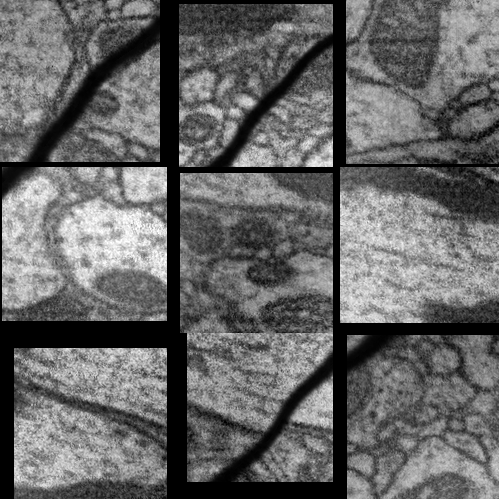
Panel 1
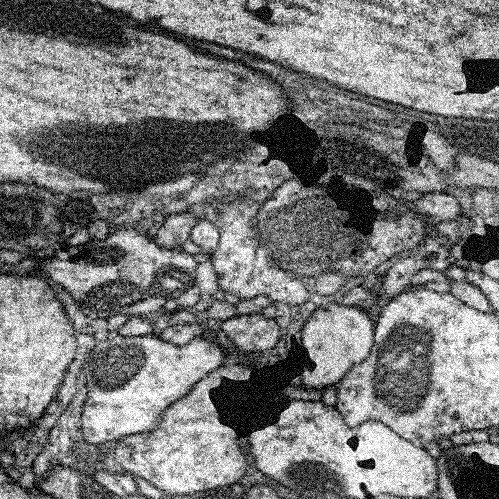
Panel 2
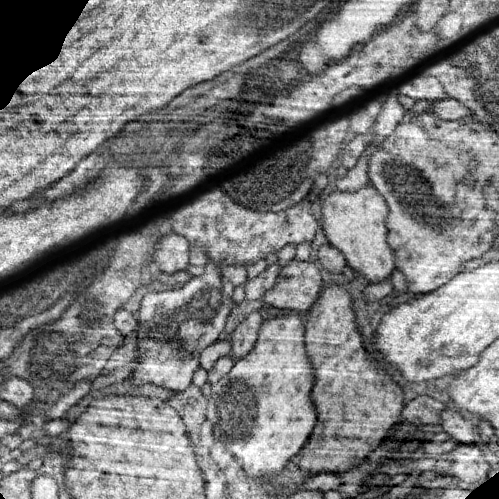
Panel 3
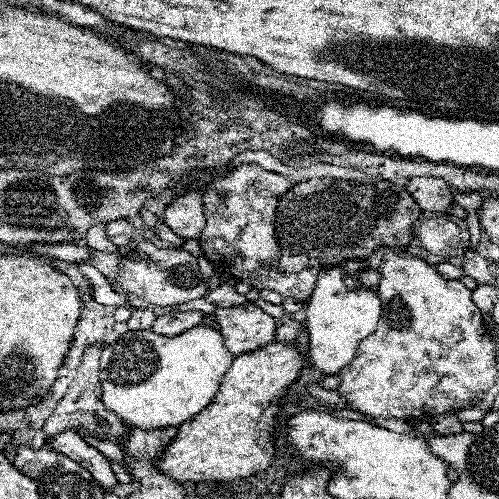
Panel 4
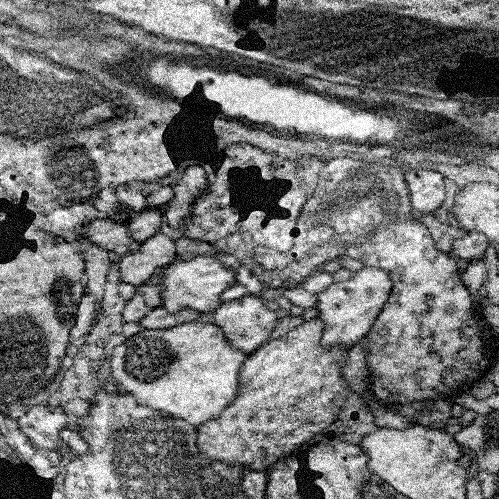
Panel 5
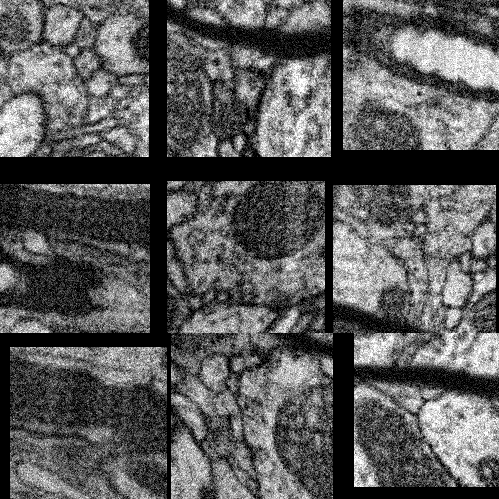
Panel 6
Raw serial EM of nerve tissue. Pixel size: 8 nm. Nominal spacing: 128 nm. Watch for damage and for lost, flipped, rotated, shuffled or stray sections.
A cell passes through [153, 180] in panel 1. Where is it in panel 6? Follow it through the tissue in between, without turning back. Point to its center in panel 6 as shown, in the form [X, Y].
[17, 131]

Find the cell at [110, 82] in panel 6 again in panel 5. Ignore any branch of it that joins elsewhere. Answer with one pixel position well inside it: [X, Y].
[474, 247]

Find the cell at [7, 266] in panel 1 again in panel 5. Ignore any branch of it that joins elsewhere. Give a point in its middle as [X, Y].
[290, 388]

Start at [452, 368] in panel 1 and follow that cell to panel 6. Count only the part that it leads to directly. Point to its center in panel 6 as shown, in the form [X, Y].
[61, 23]

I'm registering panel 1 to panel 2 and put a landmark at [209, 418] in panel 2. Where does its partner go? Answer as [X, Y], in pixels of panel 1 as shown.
[29, 224]

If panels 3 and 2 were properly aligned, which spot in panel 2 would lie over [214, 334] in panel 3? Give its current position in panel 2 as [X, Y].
[159, 301]

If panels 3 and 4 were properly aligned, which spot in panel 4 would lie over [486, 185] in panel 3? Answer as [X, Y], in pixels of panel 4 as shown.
[458, 385]

